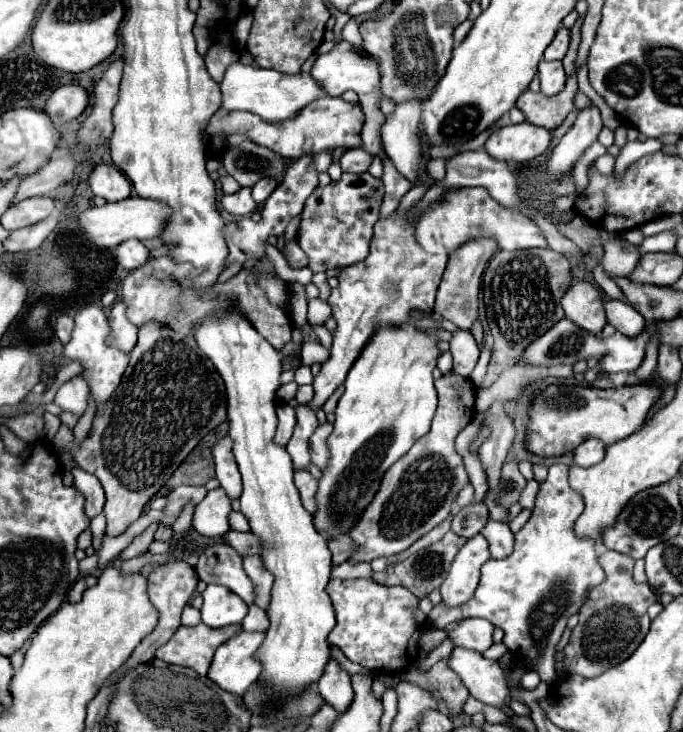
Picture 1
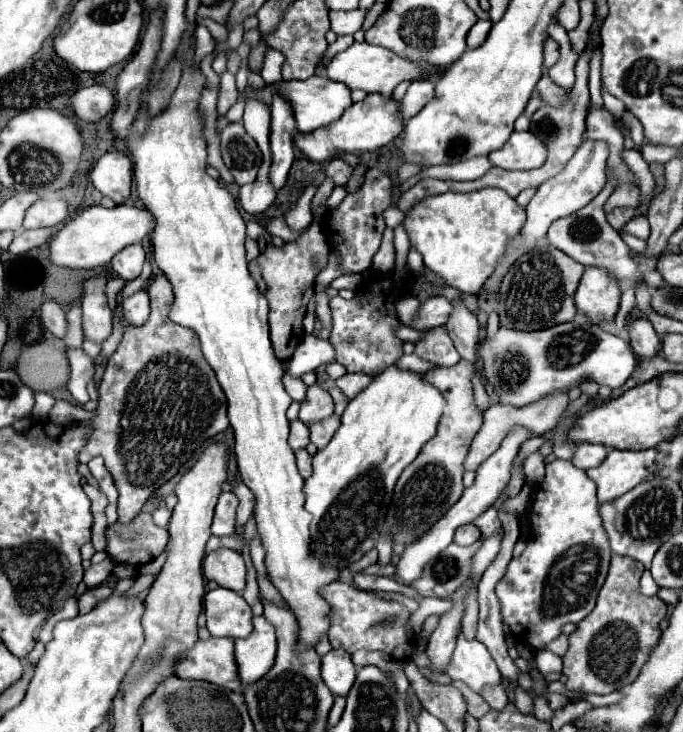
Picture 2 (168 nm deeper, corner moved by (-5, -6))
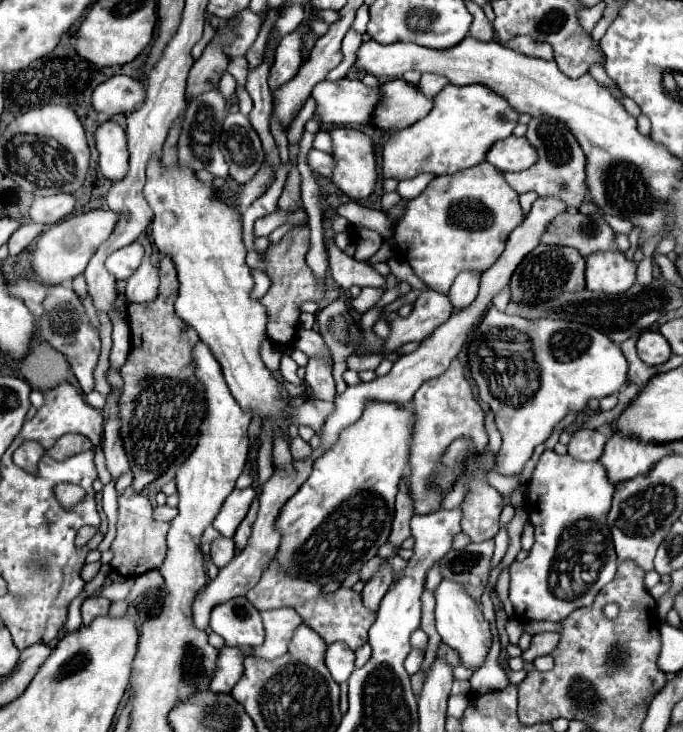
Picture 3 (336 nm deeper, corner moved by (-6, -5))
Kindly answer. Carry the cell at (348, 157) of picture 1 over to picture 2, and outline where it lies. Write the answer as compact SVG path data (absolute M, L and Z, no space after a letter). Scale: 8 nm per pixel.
M332 158L330 164L328 164L328 168L326 168L326 174L328 174L330 178L334 178L334 182L336 182L338 186L344 186L344 184L348 184L350 178L354 176L354 166L350 166L350 164L348 164L346 160L342 160L342 158Z

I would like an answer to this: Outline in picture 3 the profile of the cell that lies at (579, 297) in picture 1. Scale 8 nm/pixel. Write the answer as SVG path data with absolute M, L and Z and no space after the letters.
M621 251L591 253L587 257L587 289L601 293L623 293L635 283L637 265Z

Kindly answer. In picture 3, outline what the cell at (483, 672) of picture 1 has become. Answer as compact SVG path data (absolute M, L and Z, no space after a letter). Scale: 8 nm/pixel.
M443 579L437 585L435 601L437 601L435 621L437 621L437 631L441 635L441 641L459 651L463 665L471 669L479 669L489 653L489 639L491 639L489 623L481 613L481 605L469 597L469 593L461 583L447 581L447 579Z

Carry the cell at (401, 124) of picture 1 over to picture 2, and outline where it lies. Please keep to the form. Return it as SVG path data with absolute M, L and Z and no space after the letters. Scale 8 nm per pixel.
M414 80L400 102L400 118L406 124L412 116L416 116L430 100L434 94L434 82L430 80Z

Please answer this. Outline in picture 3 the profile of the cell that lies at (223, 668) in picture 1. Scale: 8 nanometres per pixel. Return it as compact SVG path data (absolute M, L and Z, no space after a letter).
M281 607L281 609L263 611L261 619L263 619L267 637L261 647L253 649L253 655L261 659L277 659L285 655L295 629L303 623L301 615L291 607Z

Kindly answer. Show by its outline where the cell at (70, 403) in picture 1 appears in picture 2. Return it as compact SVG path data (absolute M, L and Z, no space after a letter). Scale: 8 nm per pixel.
M80 348L78 350L68 350L68 362L70 362L70 368L72 368L72 374L70 374L70 380L68 380L66 388L76 402L86 404L90 400L86 386L94 376L96 364Z

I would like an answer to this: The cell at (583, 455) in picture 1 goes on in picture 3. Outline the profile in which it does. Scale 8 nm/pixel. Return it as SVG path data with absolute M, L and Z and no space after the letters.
M579 429L573 433L567 449L577 461L597 461L603 453L607 437L593 429Z

